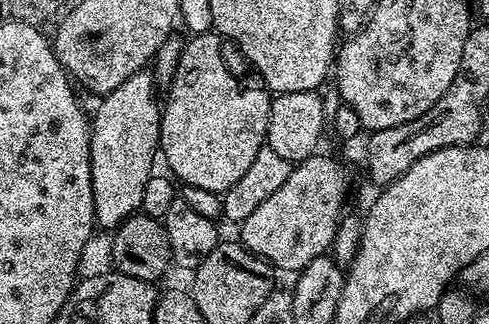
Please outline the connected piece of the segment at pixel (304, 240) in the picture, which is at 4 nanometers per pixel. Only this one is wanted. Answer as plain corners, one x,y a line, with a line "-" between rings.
316,152
291,169
288,180
252,216
240,223
240,241
247,250
266,259
275,271
304,269
312,260
323,257
333,247
338,224
344,217
342,205
350,182
346,170
334,158

